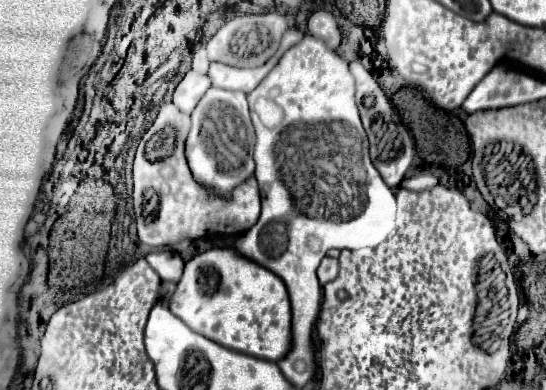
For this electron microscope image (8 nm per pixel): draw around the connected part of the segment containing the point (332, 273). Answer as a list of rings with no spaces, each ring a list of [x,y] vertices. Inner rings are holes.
[[[324,258],[318,266],[318,280],[320,280],[320,286],[324,286],[326,282],[334,280],[338,276],[338,260],[336,258]]]

